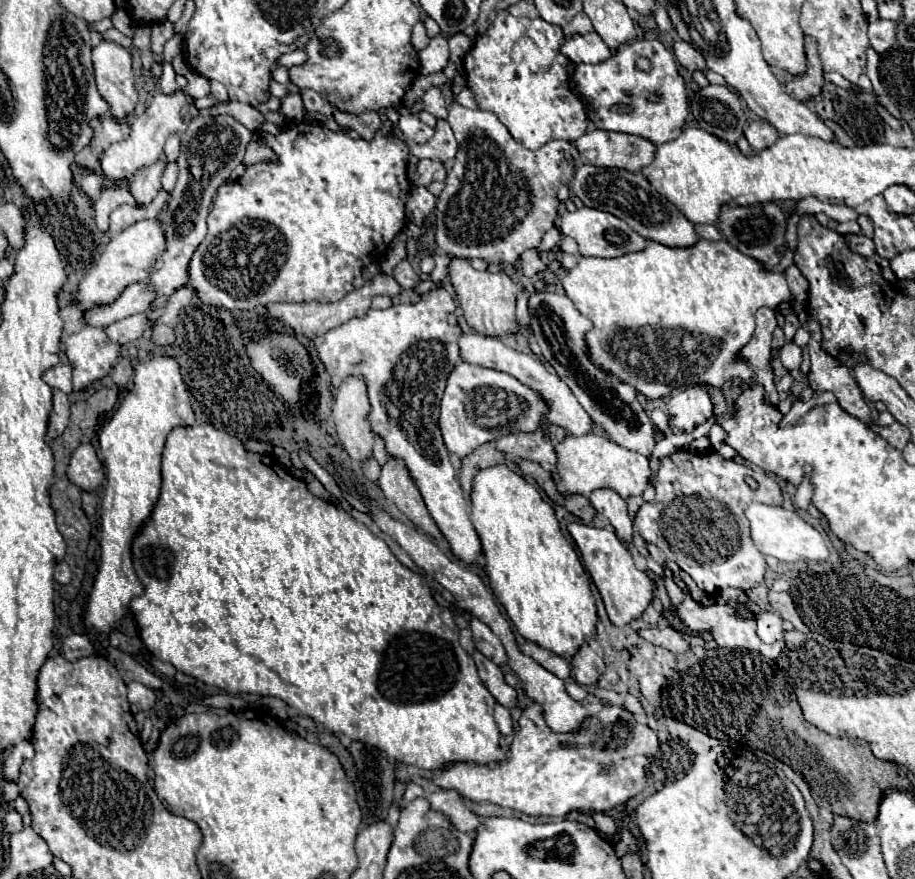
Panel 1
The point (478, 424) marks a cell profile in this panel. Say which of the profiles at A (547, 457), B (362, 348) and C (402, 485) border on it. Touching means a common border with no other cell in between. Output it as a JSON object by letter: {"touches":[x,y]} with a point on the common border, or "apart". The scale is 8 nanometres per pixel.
{"A":{"touches":[519,432]},"B":{"touches":[439,410]},"C":"apart"}

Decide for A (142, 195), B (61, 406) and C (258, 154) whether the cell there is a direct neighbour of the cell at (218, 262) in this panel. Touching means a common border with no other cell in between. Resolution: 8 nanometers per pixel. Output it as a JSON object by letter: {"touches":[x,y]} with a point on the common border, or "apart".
{"A":"apart","B":"apart","C":{"touches":[268,147]}}

